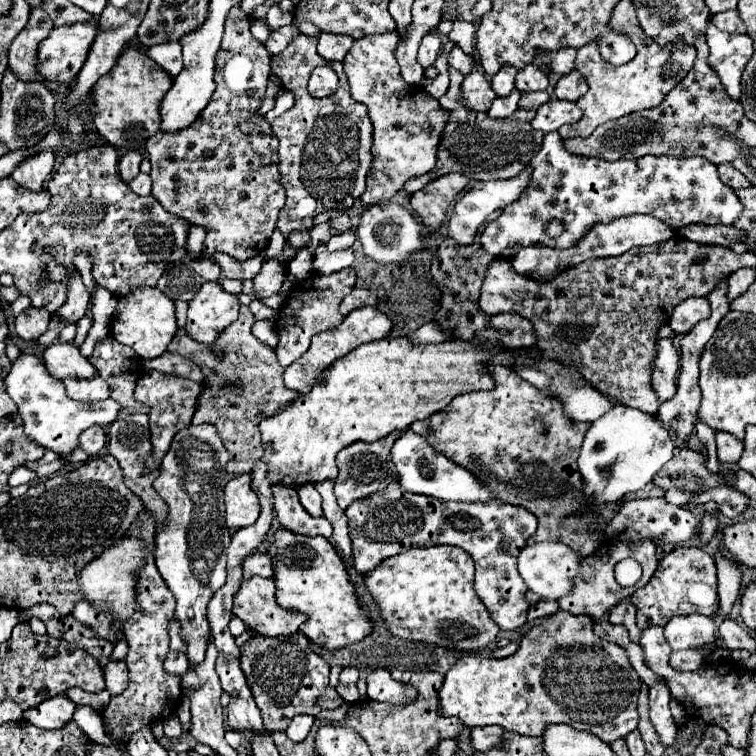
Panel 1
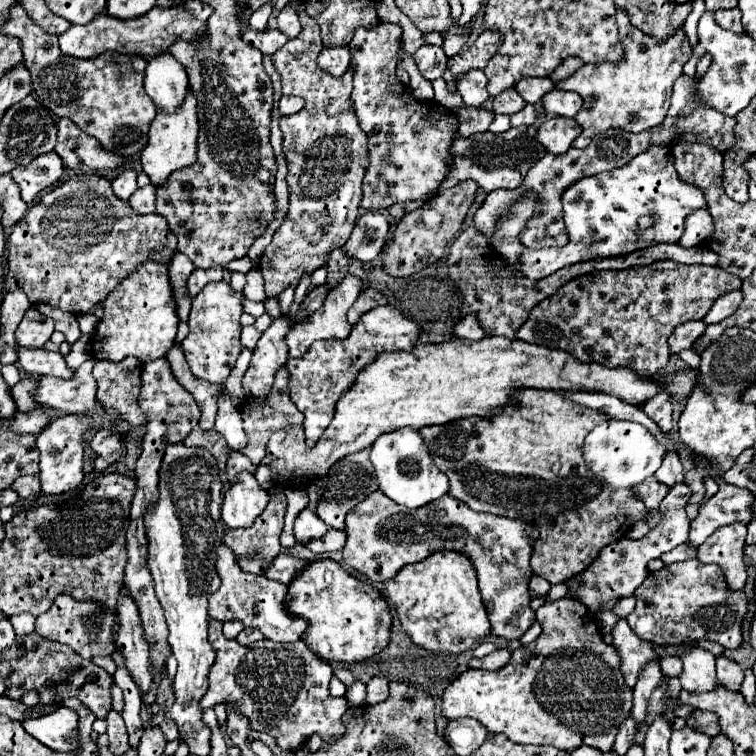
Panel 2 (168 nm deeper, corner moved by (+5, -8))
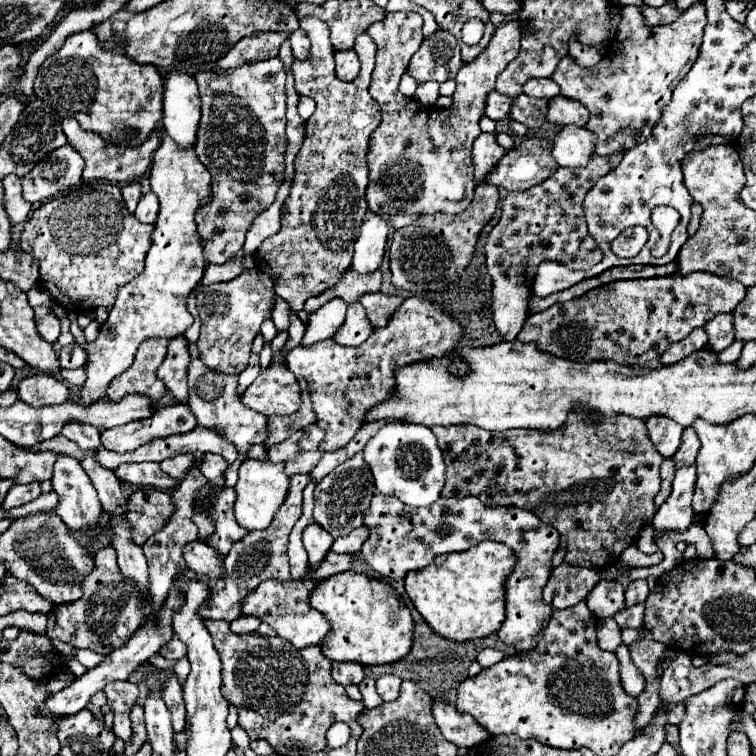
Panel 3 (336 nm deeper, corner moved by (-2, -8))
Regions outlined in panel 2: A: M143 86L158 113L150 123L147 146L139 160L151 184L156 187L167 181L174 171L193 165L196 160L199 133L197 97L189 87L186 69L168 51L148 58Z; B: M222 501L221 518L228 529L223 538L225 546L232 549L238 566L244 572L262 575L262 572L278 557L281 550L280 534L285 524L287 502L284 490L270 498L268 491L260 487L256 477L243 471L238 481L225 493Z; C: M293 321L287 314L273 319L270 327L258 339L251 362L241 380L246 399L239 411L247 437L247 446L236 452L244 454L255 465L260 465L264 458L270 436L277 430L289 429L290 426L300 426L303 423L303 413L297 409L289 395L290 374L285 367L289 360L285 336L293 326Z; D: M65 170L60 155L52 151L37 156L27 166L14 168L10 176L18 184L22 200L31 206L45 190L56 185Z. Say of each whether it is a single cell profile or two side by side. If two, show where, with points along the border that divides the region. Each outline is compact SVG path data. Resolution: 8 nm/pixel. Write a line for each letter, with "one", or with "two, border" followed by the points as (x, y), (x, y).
A: two, border (189, 88), (185, 91), (184, 98), (176, 109), (172, 112), (158, 112)
B: two, border (270, 498), (261, 514), (251, 525), (244, 528), (230, 528), (228, 530)
C: two, border (284, 366), (274, 374), (272, 385), (262, 400), (256, 400), (251, 397), (246, 398)
D: one

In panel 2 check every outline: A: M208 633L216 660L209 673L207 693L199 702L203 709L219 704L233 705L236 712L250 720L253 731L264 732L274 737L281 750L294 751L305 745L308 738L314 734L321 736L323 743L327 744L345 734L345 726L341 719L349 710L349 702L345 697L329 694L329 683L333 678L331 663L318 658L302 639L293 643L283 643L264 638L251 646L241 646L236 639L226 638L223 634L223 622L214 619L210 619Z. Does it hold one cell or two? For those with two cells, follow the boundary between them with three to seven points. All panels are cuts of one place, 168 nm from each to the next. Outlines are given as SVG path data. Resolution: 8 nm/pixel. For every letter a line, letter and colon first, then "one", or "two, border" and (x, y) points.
A: one

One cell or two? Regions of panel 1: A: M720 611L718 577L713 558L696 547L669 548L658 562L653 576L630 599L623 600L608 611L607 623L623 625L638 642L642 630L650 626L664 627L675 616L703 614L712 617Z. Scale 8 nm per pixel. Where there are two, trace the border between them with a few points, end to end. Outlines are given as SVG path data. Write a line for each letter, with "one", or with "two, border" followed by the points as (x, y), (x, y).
A: two, border (630, 599), (635, 606), (636, 625), (641, 630)

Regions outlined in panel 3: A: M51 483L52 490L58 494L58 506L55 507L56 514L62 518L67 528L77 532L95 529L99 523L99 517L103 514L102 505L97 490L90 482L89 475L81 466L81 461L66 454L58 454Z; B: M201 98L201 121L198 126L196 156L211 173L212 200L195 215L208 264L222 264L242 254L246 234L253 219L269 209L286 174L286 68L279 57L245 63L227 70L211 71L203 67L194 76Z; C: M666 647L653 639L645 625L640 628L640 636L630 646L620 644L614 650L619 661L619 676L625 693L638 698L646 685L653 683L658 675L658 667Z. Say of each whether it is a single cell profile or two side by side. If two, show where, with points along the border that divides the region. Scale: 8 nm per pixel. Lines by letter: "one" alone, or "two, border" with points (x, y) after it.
A: one
B: one
C: two, border (628, 646), (630, 657), (646, 684)

